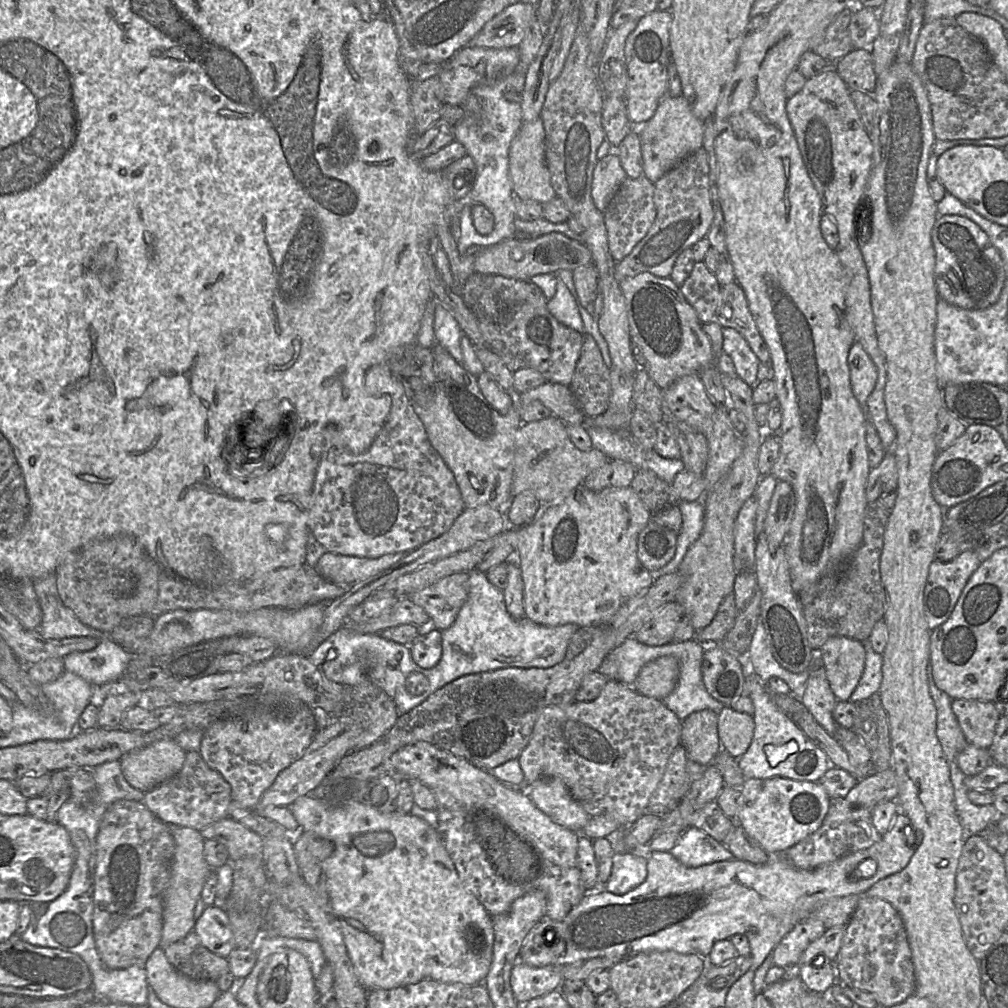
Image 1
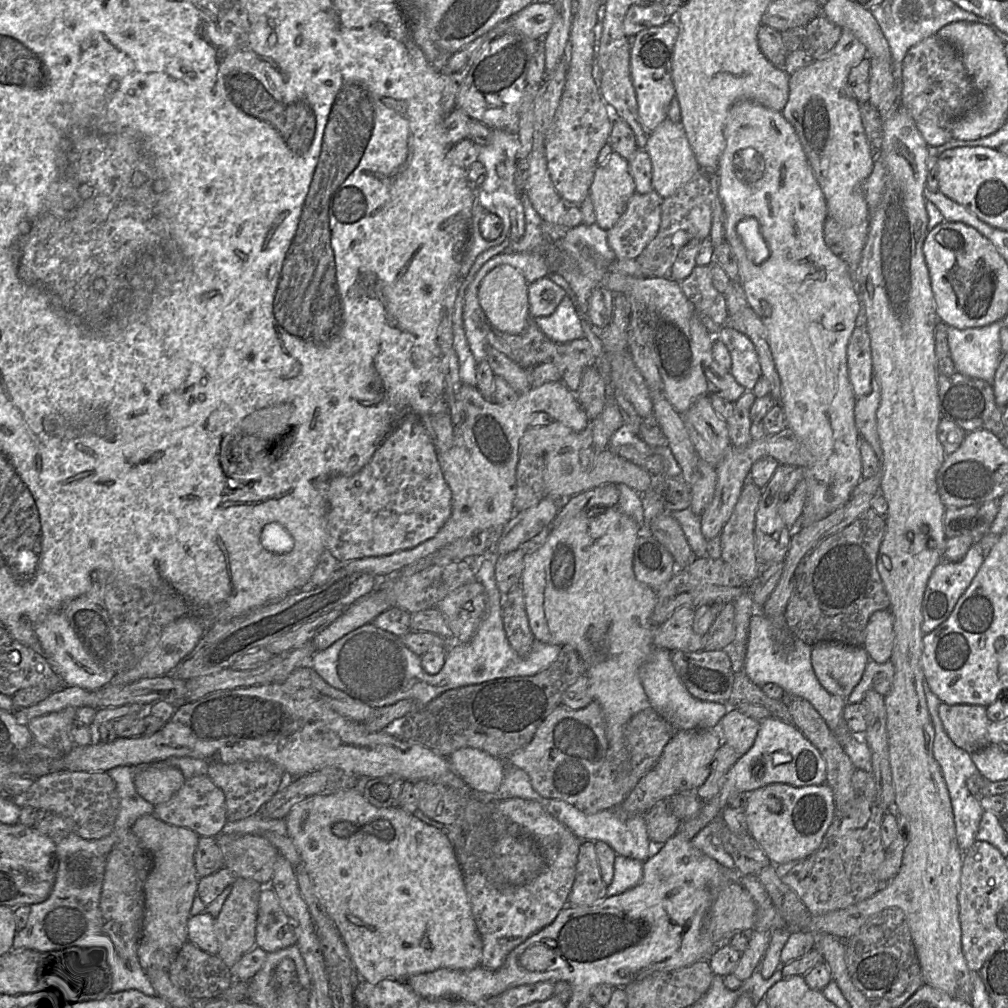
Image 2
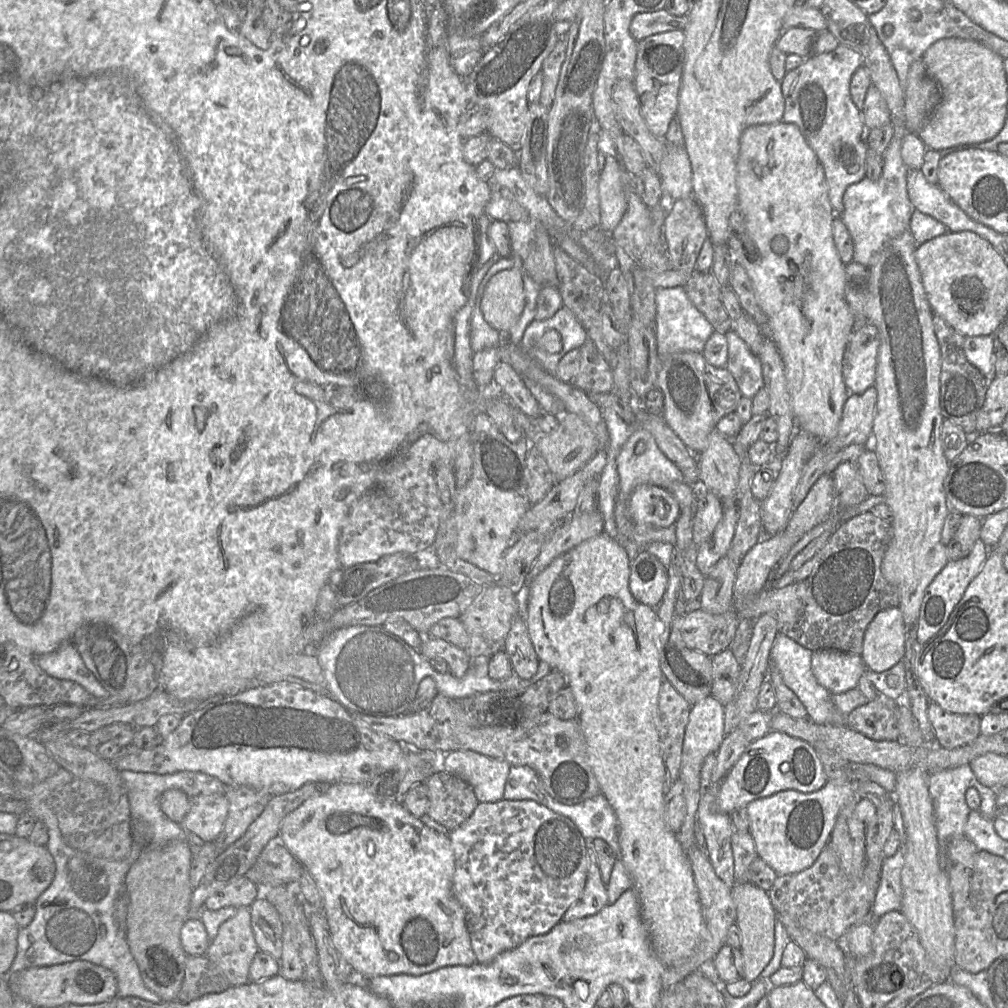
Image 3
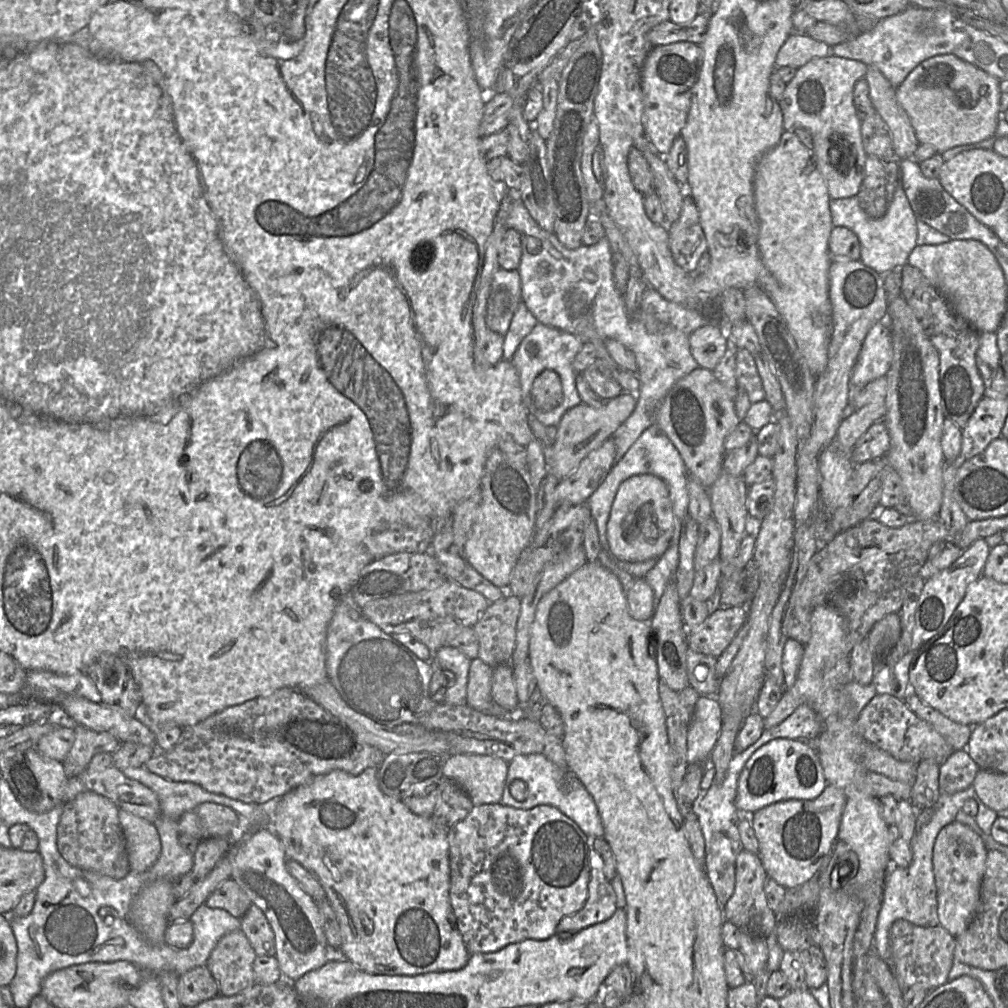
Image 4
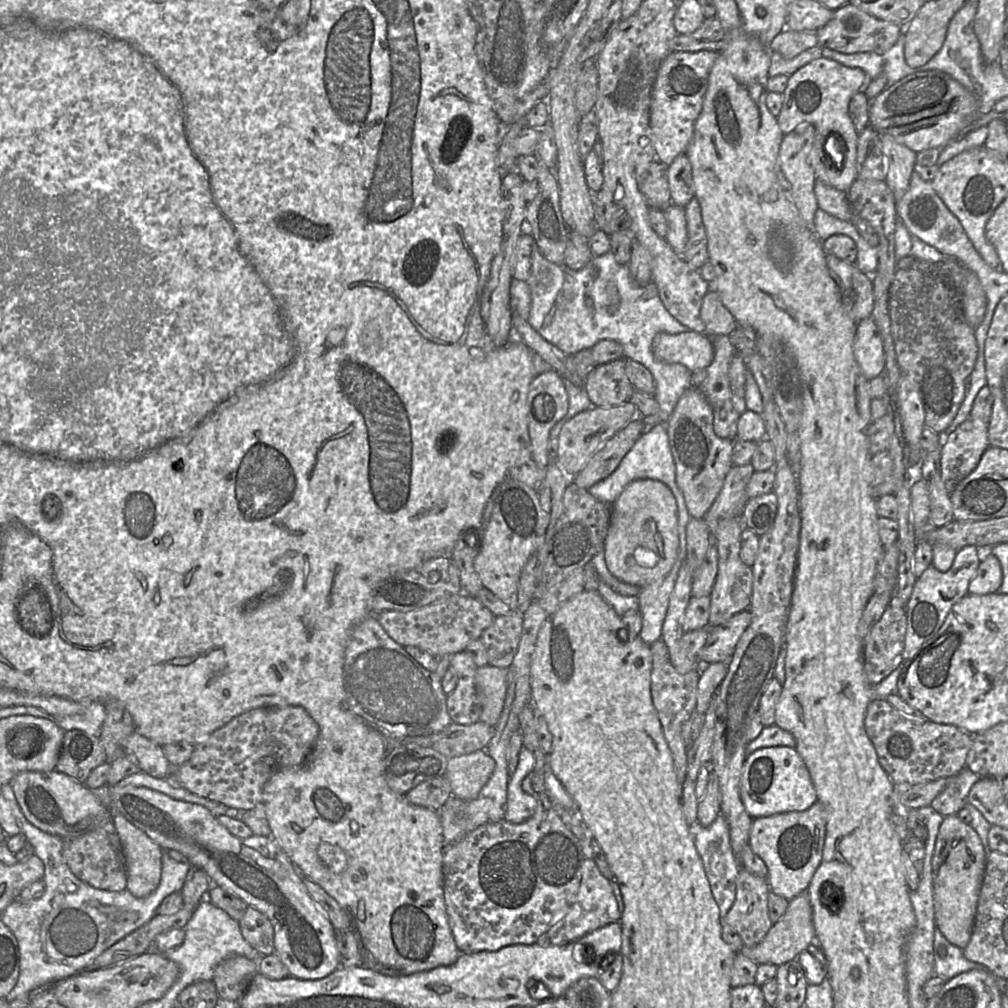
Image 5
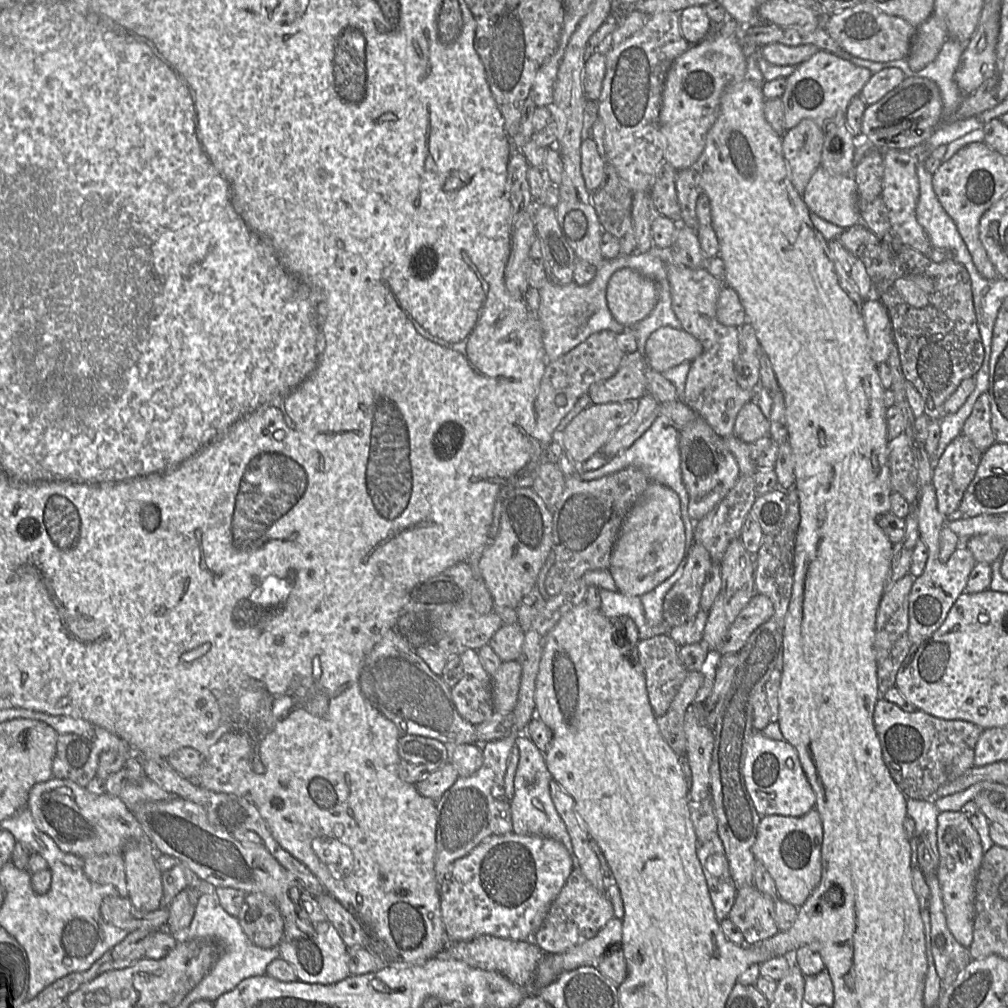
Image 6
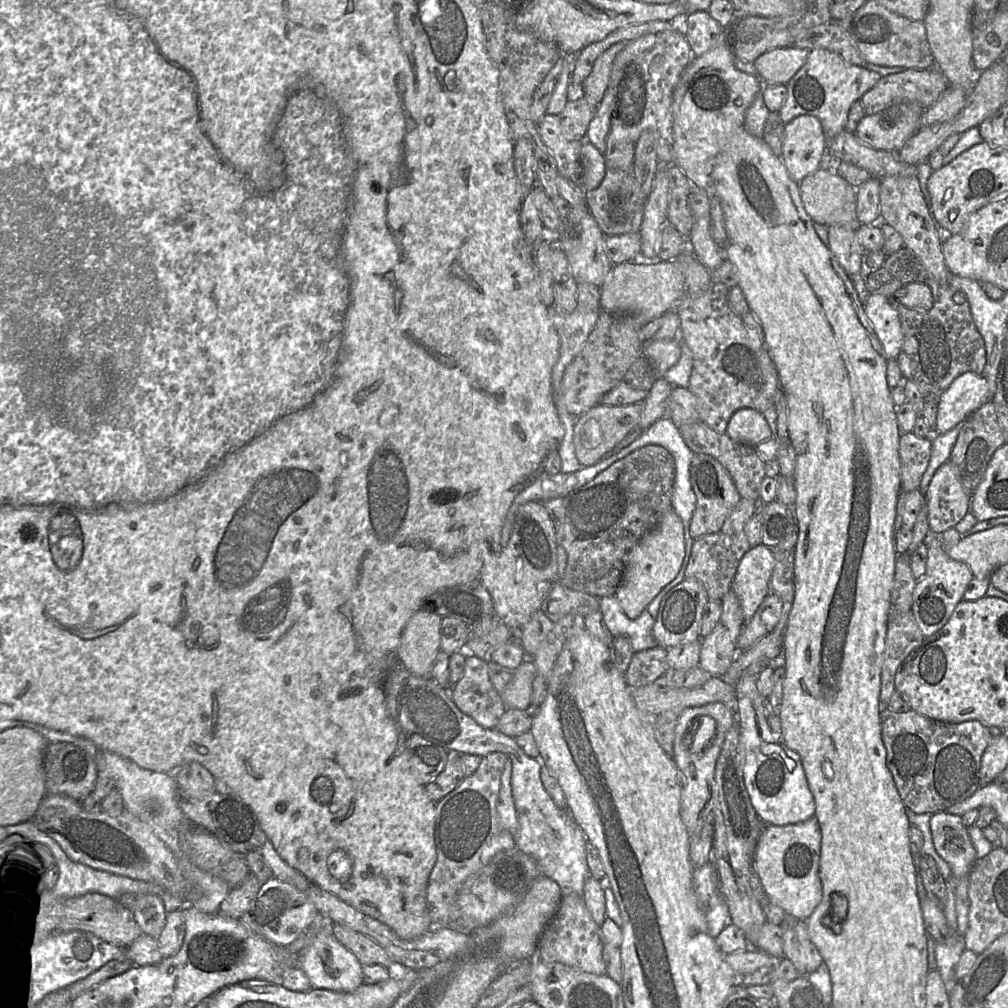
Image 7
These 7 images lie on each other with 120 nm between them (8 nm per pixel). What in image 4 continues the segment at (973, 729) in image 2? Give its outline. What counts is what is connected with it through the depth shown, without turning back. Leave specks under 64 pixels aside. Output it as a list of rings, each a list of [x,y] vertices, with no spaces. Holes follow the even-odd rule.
[[[911,692],[904,702],[920,719],[930,724],[954,752],[966,750],[973,727],[956,723],[932,708]]]

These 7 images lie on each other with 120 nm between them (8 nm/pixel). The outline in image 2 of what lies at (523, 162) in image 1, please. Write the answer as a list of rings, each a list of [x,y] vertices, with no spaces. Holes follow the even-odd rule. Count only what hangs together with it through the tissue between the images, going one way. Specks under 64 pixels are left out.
[[[543,148],[532,149],[525,159],[527,180],[525,192],[540,218],[552,224],[562,225],[566,203],[556,191],[550,177]]]

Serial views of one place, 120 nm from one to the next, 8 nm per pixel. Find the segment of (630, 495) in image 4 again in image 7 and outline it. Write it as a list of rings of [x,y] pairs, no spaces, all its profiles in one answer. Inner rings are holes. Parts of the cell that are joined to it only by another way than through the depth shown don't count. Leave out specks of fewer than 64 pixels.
[[[672,509],[659,524],[647,533],[628,553],[623,580],[614,596],[617,597],[624,613],[637,618],[656,595],[677,576],[685,556],[683,523]]]

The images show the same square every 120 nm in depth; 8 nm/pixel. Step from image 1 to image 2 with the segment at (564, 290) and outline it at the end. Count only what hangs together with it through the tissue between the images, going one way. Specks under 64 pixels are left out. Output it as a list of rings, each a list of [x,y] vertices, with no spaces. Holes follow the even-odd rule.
[[[566,295],[550,316],[534,319],[540,330],[556,343],[585,337],[582,320],[573,300]]]

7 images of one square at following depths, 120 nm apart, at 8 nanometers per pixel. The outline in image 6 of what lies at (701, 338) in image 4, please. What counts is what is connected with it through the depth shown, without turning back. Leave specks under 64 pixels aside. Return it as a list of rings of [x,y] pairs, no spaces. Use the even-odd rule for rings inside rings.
[[[662,327],[649,336],[644,356],[648,367],[662,374],[685,361],[692,362],[702,351],[702,344],[682,328]]]

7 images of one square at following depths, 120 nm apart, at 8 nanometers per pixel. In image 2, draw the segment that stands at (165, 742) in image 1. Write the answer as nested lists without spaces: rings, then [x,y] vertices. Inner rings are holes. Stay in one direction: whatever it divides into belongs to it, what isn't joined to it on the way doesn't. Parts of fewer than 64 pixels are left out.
[[[164,763],[143,767],[134,780],[137,792],[154,806],[167,802],[184,782],[179,769]]]

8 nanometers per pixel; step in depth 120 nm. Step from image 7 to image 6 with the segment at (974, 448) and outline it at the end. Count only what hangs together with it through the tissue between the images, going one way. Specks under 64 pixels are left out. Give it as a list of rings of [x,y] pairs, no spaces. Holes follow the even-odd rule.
[[[988,391],[976,400],[970,416],[964,423],[962,434],[970,439],[982,454],[996,442],[991,427],[991,405]]]

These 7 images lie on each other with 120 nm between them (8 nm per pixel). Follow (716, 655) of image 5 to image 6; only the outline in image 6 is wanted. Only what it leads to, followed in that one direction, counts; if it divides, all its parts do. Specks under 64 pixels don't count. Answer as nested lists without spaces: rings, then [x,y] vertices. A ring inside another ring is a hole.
[[[756,594],[738,614],[717,648],[720,658],[726,654],[737,653],[753,631],[769,620],[773,612],[772,601],[766,595]]]

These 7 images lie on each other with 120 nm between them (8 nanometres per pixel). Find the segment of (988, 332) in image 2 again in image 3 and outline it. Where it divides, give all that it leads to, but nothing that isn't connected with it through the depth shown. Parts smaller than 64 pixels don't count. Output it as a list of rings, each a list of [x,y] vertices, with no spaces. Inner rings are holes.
[[[994,336],[965,337],[963,348],[966,359],[986,379],[992,380],[995,377]]]

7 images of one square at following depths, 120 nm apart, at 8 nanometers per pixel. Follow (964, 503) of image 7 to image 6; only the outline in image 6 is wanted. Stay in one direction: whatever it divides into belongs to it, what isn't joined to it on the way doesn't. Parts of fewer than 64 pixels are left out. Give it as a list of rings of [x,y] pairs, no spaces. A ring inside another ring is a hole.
[[[962,433],[949,443],[941,455],[933,470],[932,484],[936,491],[938,511],[944,517],[947,518],[959,509],[982,455]]]

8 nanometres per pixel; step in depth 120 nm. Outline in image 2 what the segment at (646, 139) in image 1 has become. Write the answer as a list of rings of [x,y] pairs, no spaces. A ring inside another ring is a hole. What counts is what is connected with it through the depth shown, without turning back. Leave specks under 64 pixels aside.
[[[666,118],[654,131],[649,133],[645,149],[652,163],[653,190],[663,199],[674,195],[700,169],[681,122],[675,123]]]

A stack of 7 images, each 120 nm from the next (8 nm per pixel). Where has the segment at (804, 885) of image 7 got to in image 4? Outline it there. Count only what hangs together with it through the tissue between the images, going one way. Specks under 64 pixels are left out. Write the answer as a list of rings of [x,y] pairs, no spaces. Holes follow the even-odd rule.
[[[827,785],[815,799],[783,800],[750,815],[759,845],[759,857],[767,876],[786,889],[817,877],[837,839],[845,805],[845,791],[834,785]]]

